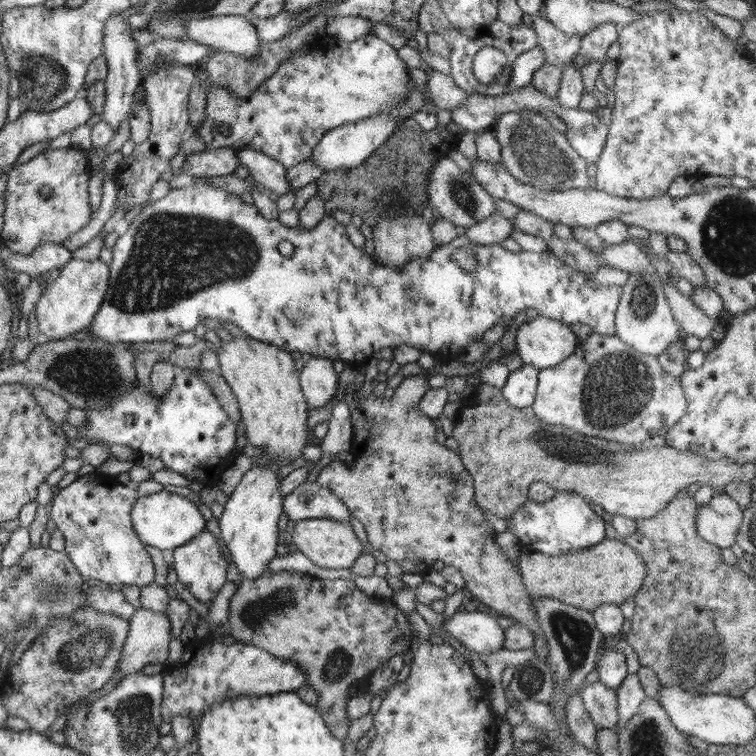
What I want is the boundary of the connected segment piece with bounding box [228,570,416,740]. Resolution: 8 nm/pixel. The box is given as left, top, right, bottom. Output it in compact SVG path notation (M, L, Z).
M269 570L268 572L264 572L260 578L256 578L256 580L241 579L236 592L232 595L232 598L230 598L230 620L228 621L230 621L231 636L236 641L242 641L247 645L256 645L258 648L264 649L275 657L299 666L308 677L309 688L312 688L312 691L317 693L317 711L324 720L324 723L328 726L330 732L332 732L332 735L339 740L344 740L348 735L352 722L347 710L347 703L351 698L349 694L350 689L358 684L358 680L366 678L373 670L376 670L376 668L384 664L384 662L388 661L392 656L398 653L406 654L410 652L414 646L414 637L416 637L414 630L412 630L412 626L410 626L410 622L408 622L408 615L404 614L399 608L396 608L396 605L392 603L391 599L383 599L378 596L367 596L358 588L359 586L356 586L351 579L321 579L310 574L299 573L298 571L282 570L272 572Z

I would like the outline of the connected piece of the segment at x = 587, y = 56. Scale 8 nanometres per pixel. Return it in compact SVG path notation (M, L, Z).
M603 23L592 28L580 39L580 49L574 56L574 66L582 70L590 60L605 60L610 44L617 42L619 28L611 23Z

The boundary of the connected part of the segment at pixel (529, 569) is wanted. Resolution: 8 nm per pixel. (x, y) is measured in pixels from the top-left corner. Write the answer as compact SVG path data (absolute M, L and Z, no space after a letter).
M621 538L604 539L582 552L562 556L548 556L521 548L518 568L531 599L552 597L591 613L601 604L620 605L633 598L646 578L644 558L634 548L624 544Z

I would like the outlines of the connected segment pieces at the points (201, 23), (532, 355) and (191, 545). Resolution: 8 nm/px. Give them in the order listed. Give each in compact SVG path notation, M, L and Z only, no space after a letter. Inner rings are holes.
M221 15L211 18L204 18L201 20L182 21L183 36L188 36L188 40L194 40L204 46L210 46L214 48L214 51L228 52L228 54L234 54L242 60L250 60L256 56L256 52L260 52L260 44L264 42L260 41L258 37L258 31L254 29L254 25L248 20L247 16L232 16Z
M538 315L518 328L516 352L526 365L538 370L556 367L575 354L579 340L572 331L560 320Z
M207 529L194 536L190 542L173 550L173 567L177 573L177 580L182 582L198 602L210 602L216 598L218 591L227 582L227 562L224 559L225 549L220 539L216 538Z

